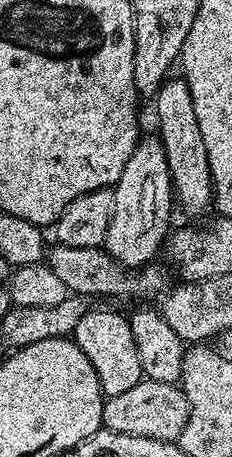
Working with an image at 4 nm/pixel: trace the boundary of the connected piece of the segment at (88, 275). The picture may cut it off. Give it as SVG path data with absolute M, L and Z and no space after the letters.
M55 244L49 248L46 262L55 274L65 282L71 294L94 297L128 297L130 295L159 296L169 286L165 271L156 263L139 268L136 272L127 269L116 259L110 257L106 250L99 247L78 249L76 246L62 246Z

